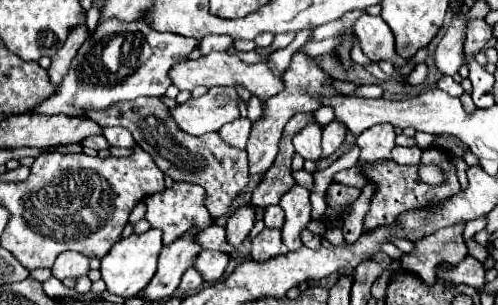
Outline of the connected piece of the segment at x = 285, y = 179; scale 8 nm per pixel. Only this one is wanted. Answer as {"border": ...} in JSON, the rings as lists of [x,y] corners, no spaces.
{"border":[[[300,113],[296,117],[292,117],[288,121],[288,125],[284,127],[282,139],[280,139],[280,151],[276,161],[272,163],[272,167],[264,173],[260,185],[254,189],[252,193],[252,203],[258,207],[268,207],[268,205],[276,205],[280,201],[280,197],[296,183],[292,177],[292,169],[290,169],[290,161],[294,155],[294,147],[292,147],[292,137],[308,123],[314,123],[312,115],[308,113]]]}

